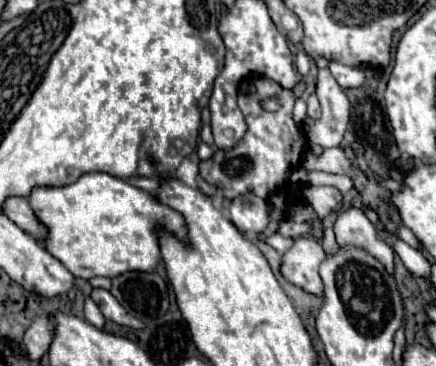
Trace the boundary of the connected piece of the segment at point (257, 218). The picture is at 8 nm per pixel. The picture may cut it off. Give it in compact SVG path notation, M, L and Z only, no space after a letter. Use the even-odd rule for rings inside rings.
M246 193L240 195L232 201L230 209L228 209L228 217L232 219L232 223L242 231L254 231L254 233L262 233L268 225L268 209L266 209L266 201L256 197L254 193Z

